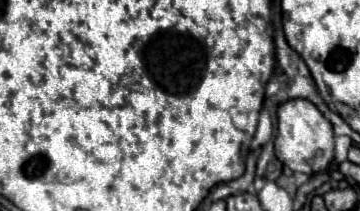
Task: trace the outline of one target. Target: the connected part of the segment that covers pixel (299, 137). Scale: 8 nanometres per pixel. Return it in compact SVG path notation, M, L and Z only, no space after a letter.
M287 100L277 108L277 136L275 156L283 166L307 176L325 172L335 156L333 124L309 100Z

